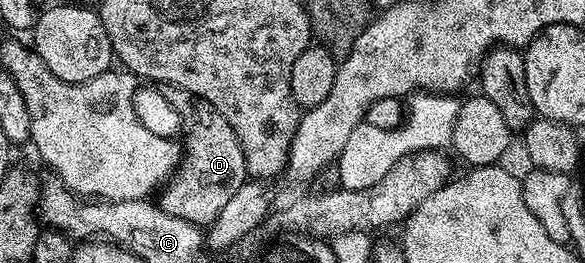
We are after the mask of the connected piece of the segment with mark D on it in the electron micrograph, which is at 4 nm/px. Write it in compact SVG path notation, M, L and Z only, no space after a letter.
M166 86L164 91L166 101L171 106L178 107L182 117L185 118L185 139L183 138L181 165L160 192L162 195L161 199L159 198L159 205L168 215L183 217L183 221L205 229L210 223L216 221L219 213L223 213L223 205L227 205L227 201L231 201L231 197L235 197L235 193L247 182L243 149L239 145L239 137L235 137L235 129L231 129L227 117L223 117L223 113L215 109L215 105L205 103L203 97L191 91L184 91L182 87Z

